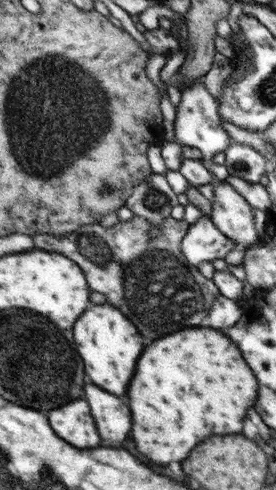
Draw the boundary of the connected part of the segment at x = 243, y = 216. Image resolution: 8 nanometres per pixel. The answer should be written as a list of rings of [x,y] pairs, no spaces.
[[[224,180],[213,188],[208,217],[216,224],[217,229],[236,245],[254,243],[256,232],[252,208],[248,206],[246,199]]]

